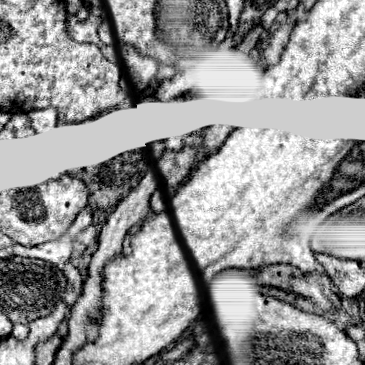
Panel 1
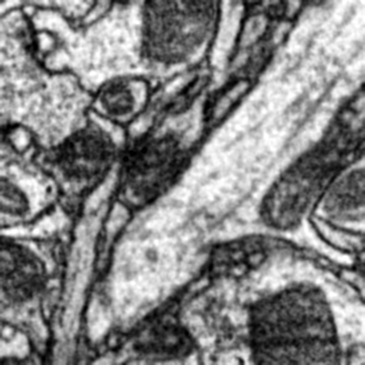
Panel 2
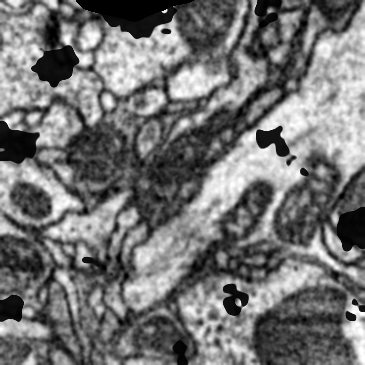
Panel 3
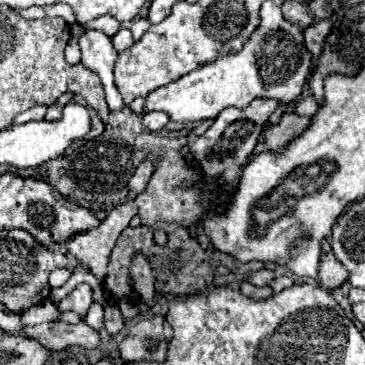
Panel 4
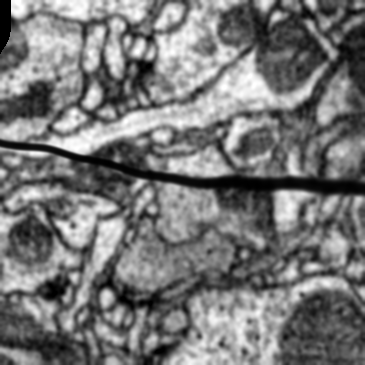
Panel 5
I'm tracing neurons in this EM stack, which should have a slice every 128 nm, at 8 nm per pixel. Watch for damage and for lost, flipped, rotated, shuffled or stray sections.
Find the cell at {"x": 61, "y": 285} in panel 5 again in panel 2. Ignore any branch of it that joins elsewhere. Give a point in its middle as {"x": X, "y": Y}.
{"x": 4, "y": 282}

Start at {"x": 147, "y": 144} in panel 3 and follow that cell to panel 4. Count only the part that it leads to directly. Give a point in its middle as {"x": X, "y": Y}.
{"x": 142, "y": 175}

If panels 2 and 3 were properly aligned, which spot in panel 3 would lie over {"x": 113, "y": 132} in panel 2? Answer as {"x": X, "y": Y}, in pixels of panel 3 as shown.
{"x": 131, "y": 133}

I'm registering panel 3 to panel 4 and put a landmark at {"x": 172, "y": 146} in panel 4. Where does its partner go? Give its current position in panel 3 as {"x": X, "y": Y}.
{"x": 164, "y": 130}

